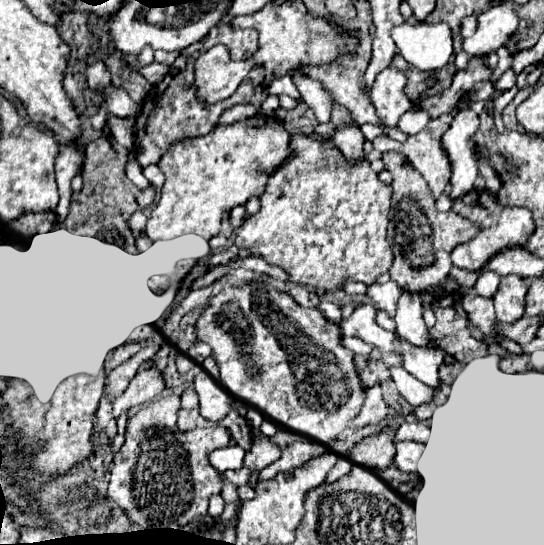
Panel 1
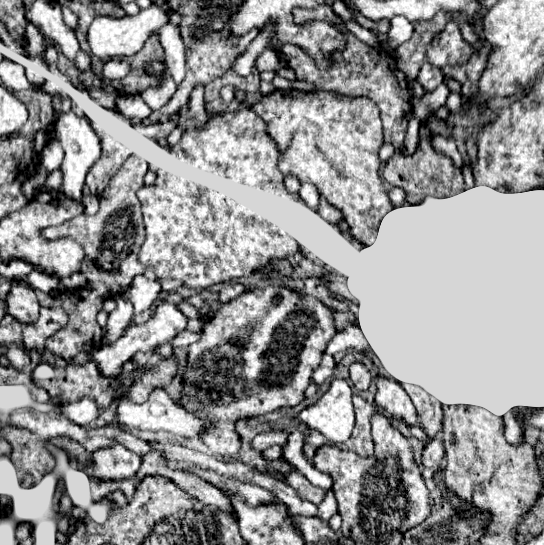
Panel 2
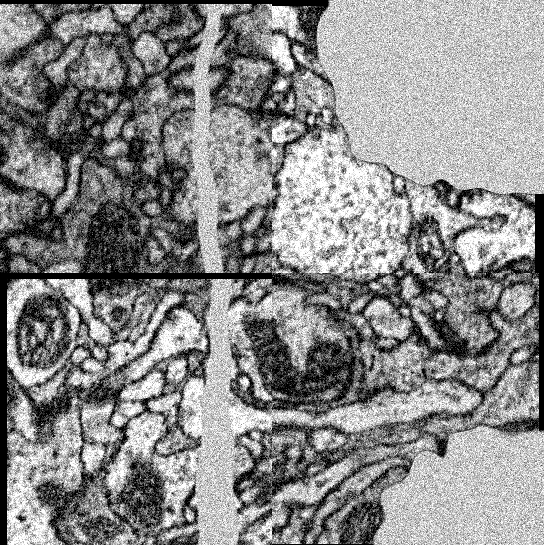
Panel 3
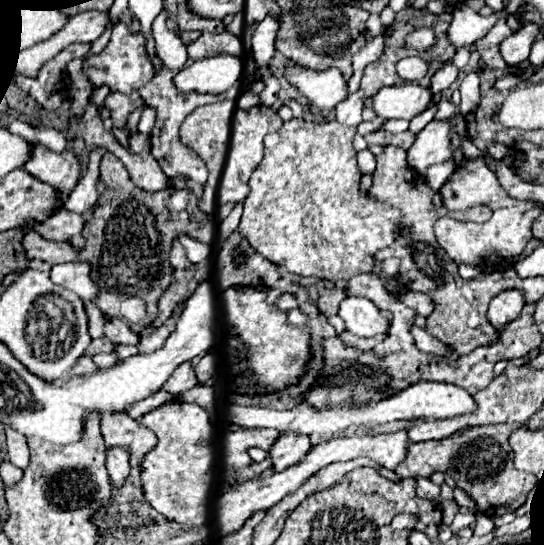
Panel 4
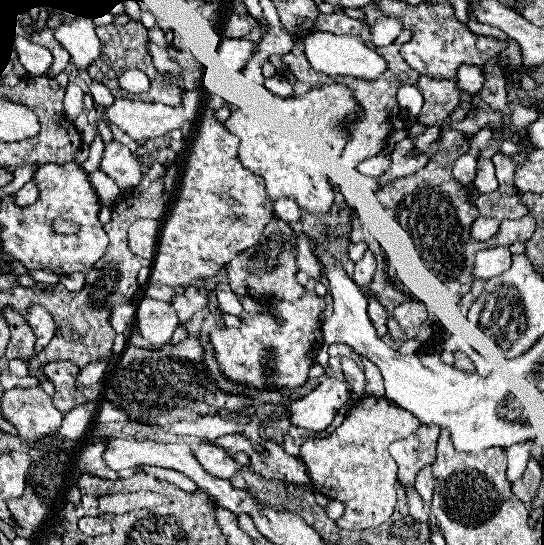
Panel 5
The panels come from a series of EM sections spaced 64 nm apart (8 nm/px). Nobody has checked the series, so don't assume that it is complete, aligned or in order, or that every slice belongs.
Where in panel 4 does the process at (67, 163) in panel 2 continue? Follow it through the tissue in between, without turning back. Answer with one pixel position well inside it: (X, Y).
(432, 147)

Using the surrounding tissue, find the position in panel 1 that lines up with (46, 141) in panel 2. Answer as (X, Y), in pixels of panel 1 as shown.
(489, 138)

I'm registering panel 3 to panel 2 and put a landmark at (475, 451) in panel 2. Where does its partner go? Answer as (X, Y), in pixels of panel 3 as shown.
(49, 438)

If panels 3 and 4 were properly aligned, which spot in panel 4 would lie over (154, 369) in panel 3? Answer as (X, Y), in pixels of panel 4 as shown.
(182, 364)

